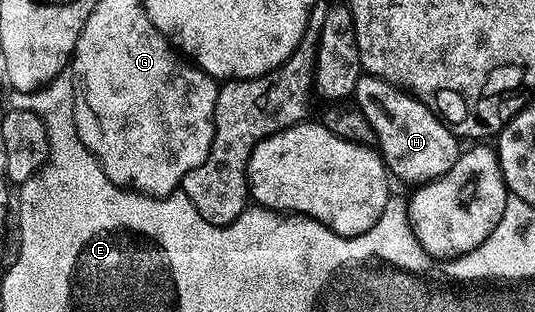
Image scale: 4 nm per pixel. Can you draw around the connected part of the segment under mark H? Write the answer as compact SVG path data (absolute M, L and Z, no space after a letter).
M363 74L358 79L352 99L357 100L355 108L360 119L366 120L370 130L377 135L376 147L379 149L381 159L385 161L390 177L397 179L398 176L399 179L413 184L412 186L420 186L429 183L430 180L437 180L443 174L447 174L451 166L455 166L459 155L458 137L454 136L451 129L421 100L416 100L408 92L404 92L402 88L397 88L393 84L388 84L386 80L380 80L378 76L368 74Z

